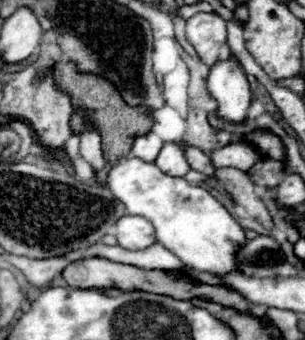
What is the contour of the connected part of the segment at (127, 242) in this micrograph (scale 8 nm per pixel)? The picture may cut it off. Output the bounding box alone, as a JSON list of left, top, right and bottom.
[116,216,154,250]

